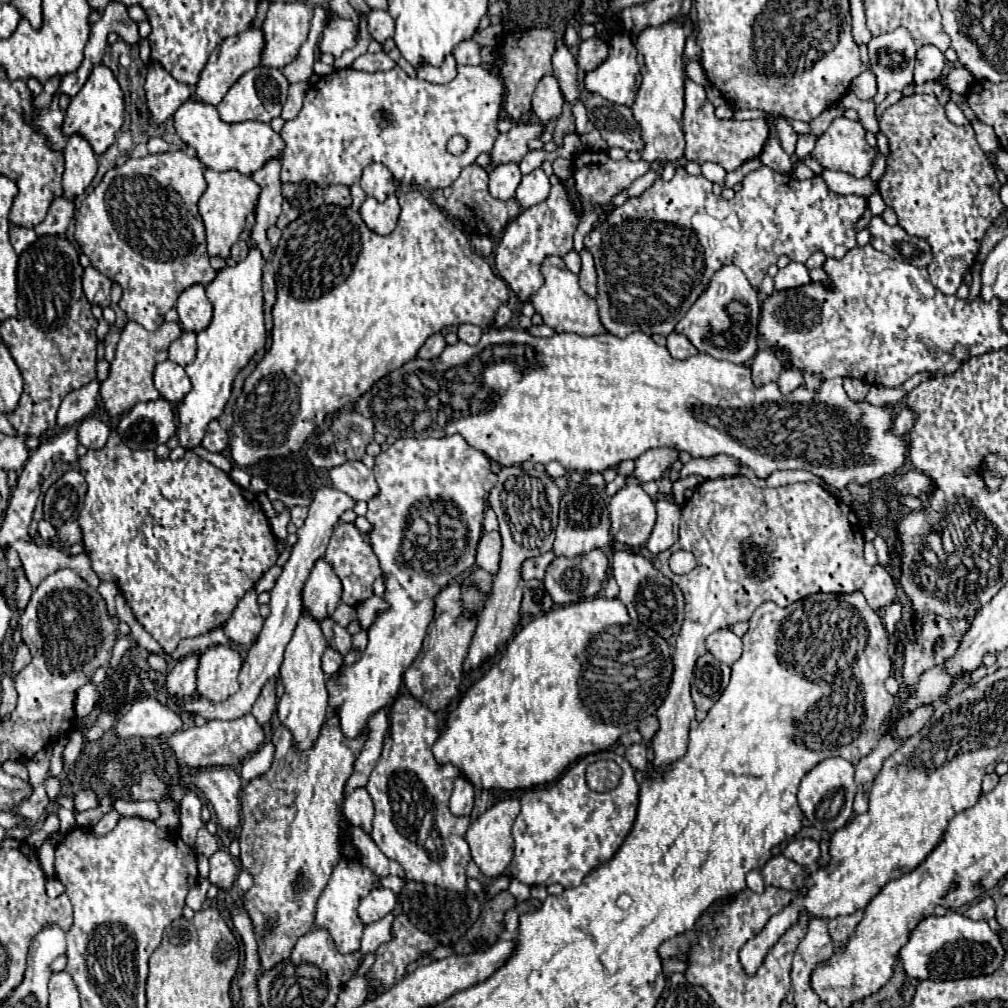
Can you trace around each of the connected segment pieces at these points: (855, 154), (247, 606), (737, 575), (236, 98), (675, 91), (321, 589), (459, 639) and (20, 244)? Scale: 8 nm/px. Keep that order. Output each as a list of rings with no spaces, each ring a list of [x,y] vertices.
[[[842,116],[832,120],[828,130],[818,138],[812,154],[822,168],[864,178],[874,166],[876,148],[866,142],[866,130],[860,122]]]
[[[256,590],[246,592],[244,598],[238,602],[238,606],[234,608],[232,616],[222,624],[224,634],[242,646],[252,646],[262,630],[262,622],[264,618],[260,616],[258,610],[258,602],[256,602],[258,594]]]
[[[720,476],[714,480],[704,480],[694,490],[692,500],[688,500],[682,508],[680,538],[676,546],[682,550],[690,550],[696,556],[698,566],[688,574],[682,576],[674,574],[668,568],[668,558],[674,552],[674,548],[668,548],[666,552],[652,558],[652,564],[674,584],[680,586],[686,600],[684,624],[676,638],[672,684],[666,700],[656,712],[660,720],[660,730],[652,738],[654,770],[674,764],[686,752],[688,726],[694,720],[694,702],[690,698],[692,670],[698,656],[704,654],[704,640],[712,632],[720,628],[730,628],[736,622],[748,622],[754,608],[762,606],[764,602],[776,602],[778,606],[788,606],[816,592],[848,594],[860,590],[874,610],[882,610],[884,606],[896,600],[896,584],[892,576],[882,566],[868,566],[864,562],[864,552],[862,552],[864,532],[854,510],[816,482],[798,482],[780,488],[756,488],[746,476]]]
[[[252,68],[248,70],[240,80],[232,84],[228,94],[222,98],[222,102],[216,106],[218,114],[224,122],[244,122],[244,120],[260,120],[260,122],[270,122],[272,118],[280,116],[282,106],[286,102],[286,92],[288,92],[288,80],[278,68]]]
[[[676,18],[660,24],[648,26],[636,36],[636,48],[640,54],[640,74],[642,86],[638,90],[636,102],[632,106],[634,118],[642,128],[642,138],[646,148],[640,152],[642,160],[662,160],[676,162],[684,156],[684,140],[682,140],[682,112],[684,112],[684,44],[694,36],[694,24],[688,18],[686,22],[678,22]]]
[[[320,558],[302,592],[302,600],[304,600],[304,608],[316,618],[316,620],[324,620],[326,616],[332,616],[338,600],[342,594],[342,584],[340,578],[332,572],[332,566],[328,564],[328,560]]]
[[[474,568],[468,576],[462,576],[456,582],[448,584],[436,598],[434,618],[428,624],[428,634],[424,638],[420,656],[416,656],[416,660],[404,672],[404,682],[410,690],[410,694],[416,700],[424,702],[434,712],[448,708],[450,702],[458,698],[460,680],[462,680],[462,662],[468,654],[476,624],[478,624],[478,614],[472,614],[472,616],[464,614],[462,588],[464,586],[478,586],[478,590],[484,596],[488,596],[492,592],[492,580],[494,580],[494,574],[484,572],[482,568]]]
[[[20,226],[10,228],[10,242],[12,242],[16,254],[24,252],[24,248],[28,248],[36,238],[38,236],[36,236],[36,232],[32,228],[20,228]]]

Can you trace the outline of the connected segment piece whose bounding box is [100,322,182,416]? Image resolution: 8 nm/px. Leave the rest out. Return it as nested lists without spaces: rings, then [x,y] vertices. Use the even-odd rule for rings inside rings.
[[[128,322],[124,326],[120,340],[118,340],[118,348],[116,348],[116,358],[110,364],[110,376],[100,386],[100,396],[102,396],[110,416],[126,414],[138,402],[148,402],[148,400],[160,398],[158,390],[152,384],[152,374],[154,374],[156,364],[160,364],[168,358],[168,346],[170,346],[170,342],[178,340],[180,334],[182,334],[182,328],[178,322],[164,322],[154,332],[146,330],[144,326],[140,326],[136,322]]]

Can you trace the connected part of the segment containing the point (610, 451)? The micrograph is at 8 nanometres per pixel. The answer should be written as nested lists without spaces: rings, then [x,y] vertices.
[[[512,326],[490,328],[482,334],[478,344],[470,346],[462,340],[458,340],[452,346],[448,344],[436,360],[428,360],[428,362],[424,362],[424,366],[420,366],[422,372],[414,372],[414,370],[418,370],[418,366],[412,366],[412,362],[406,362],[402,368],[386,374],[366,394],[362,394],[358,398],[354,408],[364,418],[370,418],[374,422],[376,432],[380,432],[384,436],[394,436],[394,438],[442,438],[442,436],[460,434],[470,446],[482,450],[490,460],[496,460],[500,466],[516,466],[516,464],[524,464],[524,462],[548,464],[548,462],[556,460],[564,468],[570,468],[570,470],[604,472],[606,468],[612,468],[612,466],[620,464],[622,460],[636,458],[650,448],[674,446],[680,452],[690,452],[694,458],[700,458],[700,456],[710,458],[710,456],[716,456],[716,454],[734,456],[740,464],[750,466],[756,472],[758,478],[766,478],[774,470],[798,470],[798,468],[802,468],[802,470],[808,470],[808,472],[824,478],[828,484],[834,484],[836,488],[842,490],[852,480],[864,484],[864,482],[878,480],[886,474],[894,474],[896,468],[900,468],[904,464],[906,454],[908,454],[906,442],[900,436],[894,436],[890,432],[890,428],[892,428],[890,408],[888,406],[876,408],[876,406],[870,406],[866,400],[862,400],[860,404],[854,404],[842,388],[842,378],[826,380],[822,384],[820,392],[812,392],[812,390],[806,390],[806,388],[800,386],[792,394],[784,396],[784,394],[780,394],[776,382],[770,382],[762,388],[756,388],[750,380],[750,368],[748,366],[738,366],[738,364],[732,364],[732,362],[726,362],[726,360],[716,360],[708,354],[696,354],[688,360],[674,360],[664,346],[658,346],[650,336],[646,336],[642,332],[634,332],[634,334],[626,336],[624,340],[620,340],[612,334],[600,334],[600,336],[590,336],[590,338],[584,338],[584,336],[578,336],[578,334],[554,334],[550,338],[536,338],[528,330],[522,330],[522,328],[512,328]]]

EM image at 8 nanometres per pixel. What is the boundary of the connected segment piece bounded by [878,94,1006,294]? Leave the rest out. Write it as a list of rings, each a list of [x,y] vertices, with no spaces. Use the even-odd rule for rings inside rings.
[[[934,94],[904,96],[896,104],[884,110],[880,120],[880,132],[888,138],[892,154],[888,156],[888,168],[878,184],[884,202],[898,214],[898,224],[910,234],[928,240],[932,248],[932,264],[928,266],[930,280],[936,290],[944,294],[956,294],[962,284],[962,276],[976,260],[980,242],[990,224],[1006,212],[998,190],[1000,182],[988,164],[982,148],[978,146],[974,128],[970,124],[956,126],[946,118],[944,106]]]

